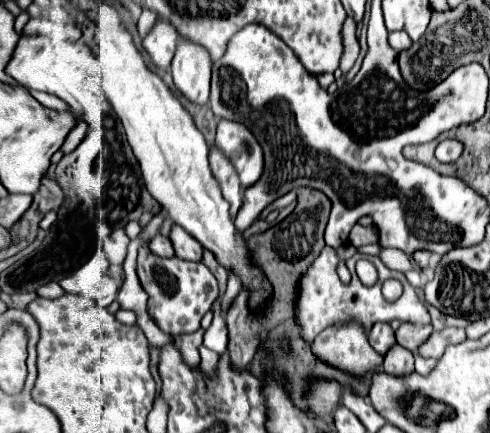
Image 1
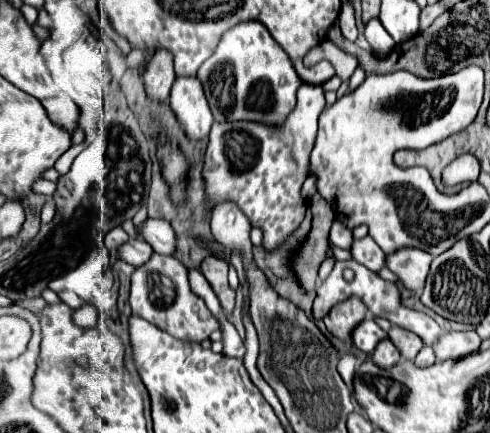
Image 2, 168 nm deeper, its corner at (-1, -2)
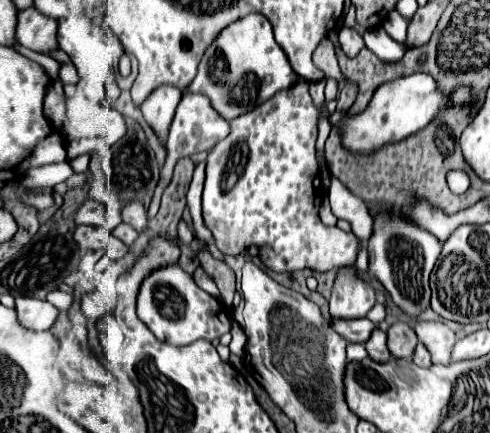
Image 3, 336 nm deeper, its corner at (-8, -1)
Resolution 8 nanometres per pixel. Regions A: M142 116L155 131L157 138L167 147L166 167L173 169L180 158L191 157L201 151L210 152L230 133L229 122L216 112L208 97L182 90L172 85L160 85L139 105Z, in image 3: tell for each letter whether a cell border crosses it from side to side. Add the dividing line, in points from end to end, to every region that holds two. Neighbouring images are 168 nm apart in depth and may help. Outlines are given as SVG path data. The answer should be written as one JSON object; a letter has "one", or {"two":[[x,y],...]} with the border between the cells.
{"A":{"two":[[183,94],[175,106],[164,143]]}}

